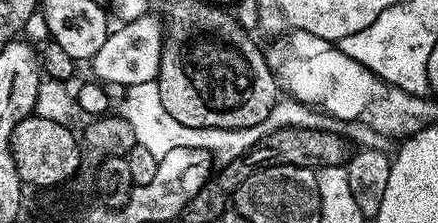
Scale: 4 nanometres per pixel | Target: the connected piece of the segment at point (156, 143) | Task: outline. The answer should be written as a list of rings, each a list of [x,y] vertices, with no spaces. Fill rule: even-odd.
[[[291,97],[281,98],[274,105],[274,109],[270,109],[270,117],[266,117],[266,121],[263,123],[259,123],[258,125],[254,125],[253,127],[243,127],[242,129],[234,129],[231,131],[230,129],[218,129],[217,127],[180,127],[177,129],[175,126],[168,125],[168,128],[165,129],[161,135],[156,135],[152,140],[147,144],[150,149],[150,153],[154,153],[157,157],[166,154],[170,149],[174,149],[175,147],[193,147],[194,150],[201,153],[209,153],[208,151],[213,151],[214,154],[220,158],[220,161],[227,161],[230,159],[234,159],[242,154],[244,151],[248,151],[251,149],[252,144],[259,142],[261,138],[266,134],[266,132],[280,130],[283,127],[301,127],[302,129],[312,129],[312,128],[323,128],[325,126],[326,119],[321,112],[308,107],[305,103],[300,103],[297,99],[293,99]]]

